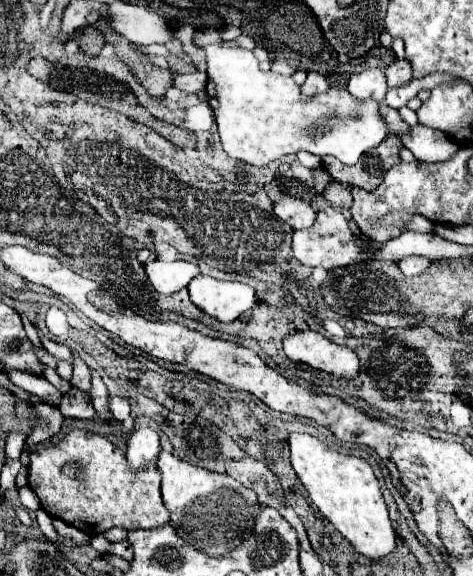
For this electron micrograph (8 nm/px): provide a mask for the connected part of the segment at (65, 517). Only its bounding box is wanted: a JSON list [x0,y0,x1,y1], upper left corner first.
[28,429,170,535]

